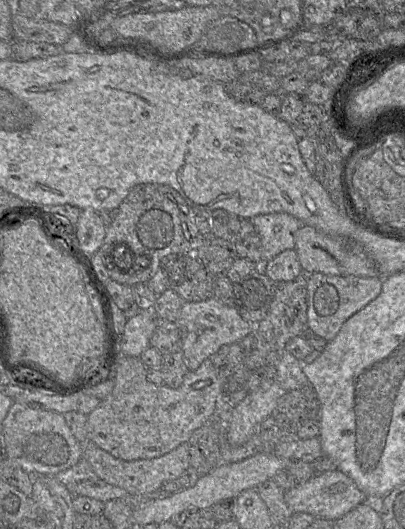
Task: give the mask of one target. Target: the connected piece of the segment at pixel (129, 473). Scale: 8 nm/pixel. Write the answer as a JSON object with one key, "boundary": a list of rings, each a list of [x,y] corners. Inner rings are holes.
{"boundary":[[[92,441],[83,446],[83,457],[94,473],[103,481],[124,489],[128,494],[150,494],[155,492],[164,483],[176,481],[190,467],[190,454],[187,444],[181,444],[171,452],[151,459],[125,461],[115,458],[110,453],[98,447]]]}

